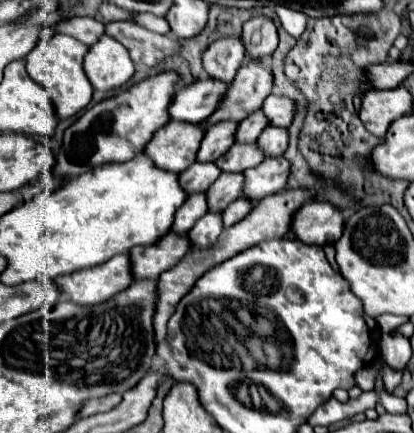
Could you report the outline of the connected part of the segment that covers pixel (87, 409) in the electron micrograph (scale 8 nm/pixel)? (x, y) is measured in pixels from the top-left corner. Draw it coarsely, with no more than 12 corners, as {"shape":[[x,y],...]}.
{"shape":[[119,393],[91,399],[83,405],[79,417],[111,411],[121,403]]}

